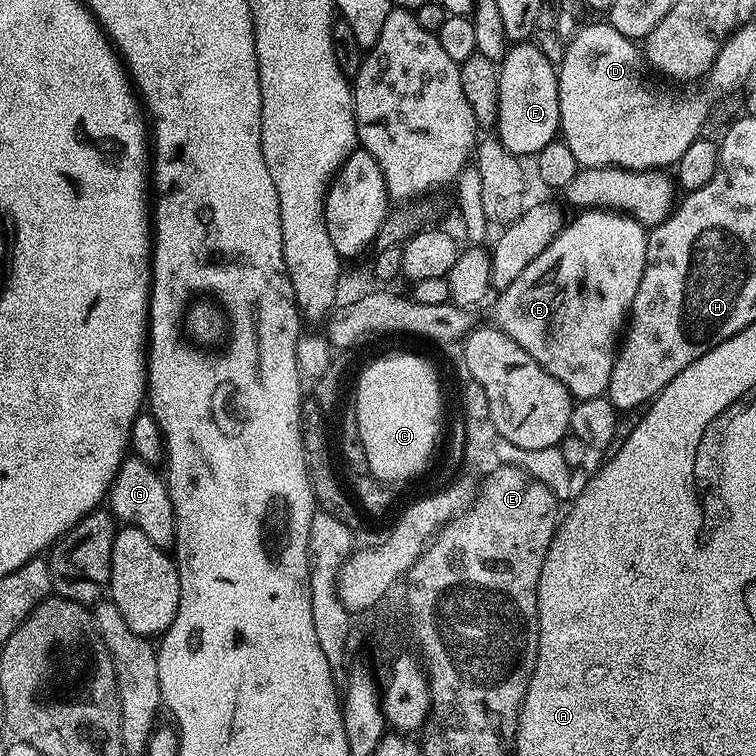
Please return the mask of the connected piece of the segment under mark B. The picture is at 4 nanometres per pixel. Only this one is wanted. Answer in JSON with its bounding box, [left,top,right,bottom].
[508,210,648,401]

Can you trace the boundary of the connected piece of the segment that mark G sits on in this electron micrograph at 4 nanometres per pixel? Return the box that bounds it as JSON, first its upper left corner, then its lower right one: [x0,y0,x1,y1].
[106,454,176,550]

